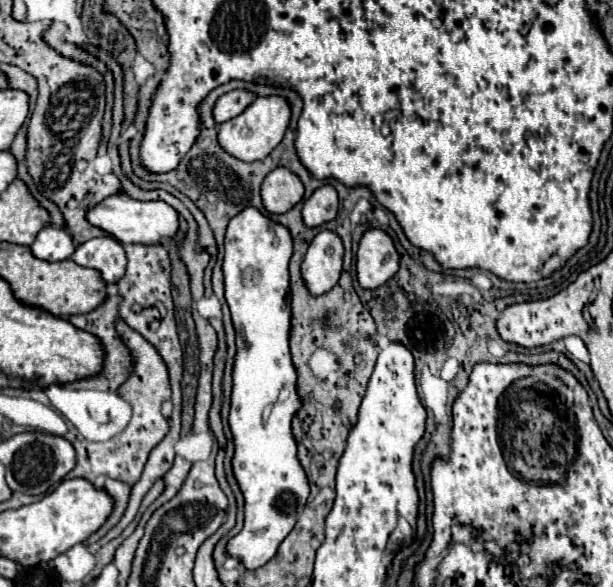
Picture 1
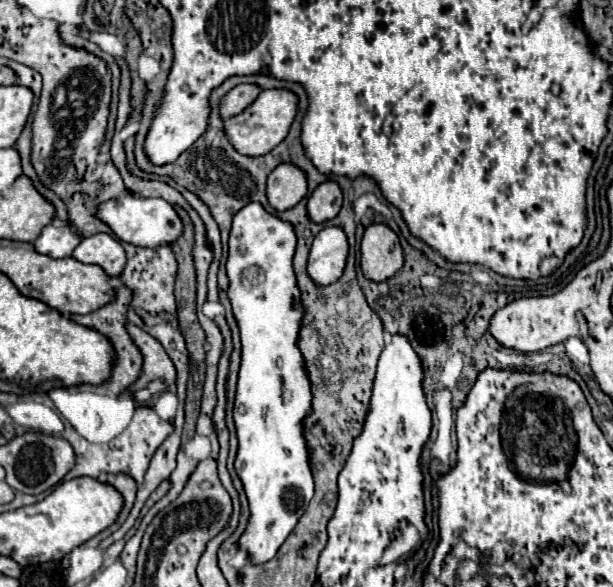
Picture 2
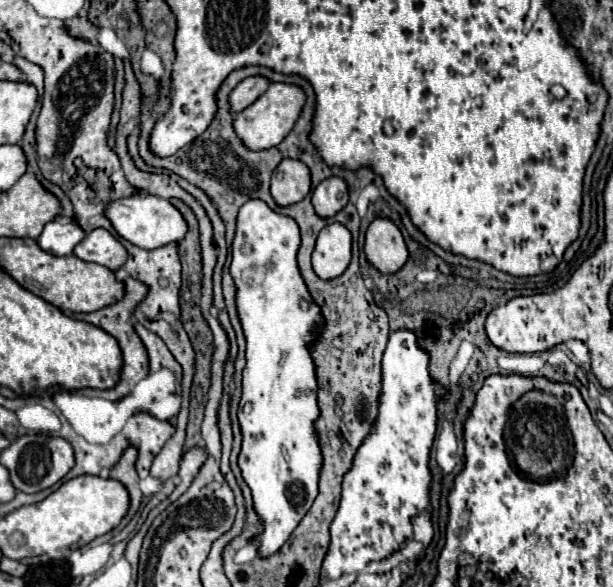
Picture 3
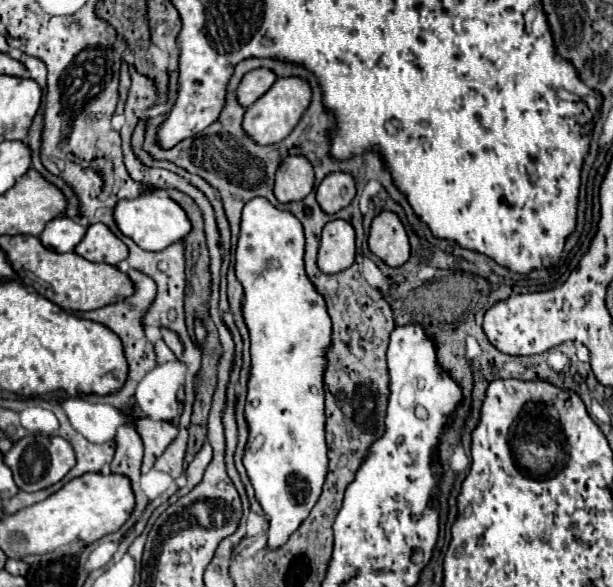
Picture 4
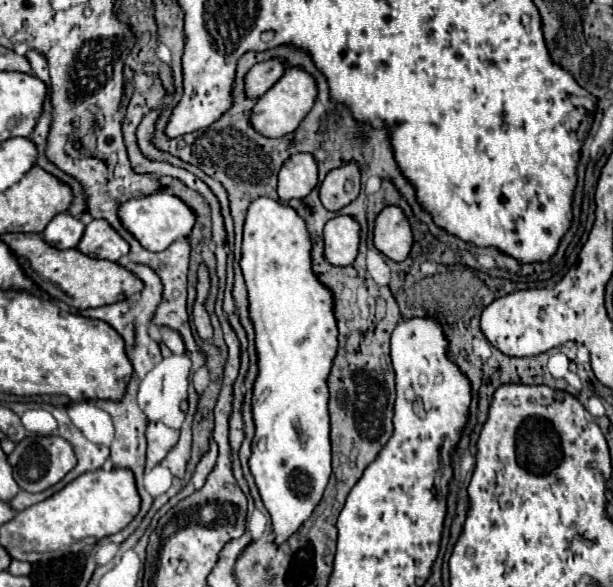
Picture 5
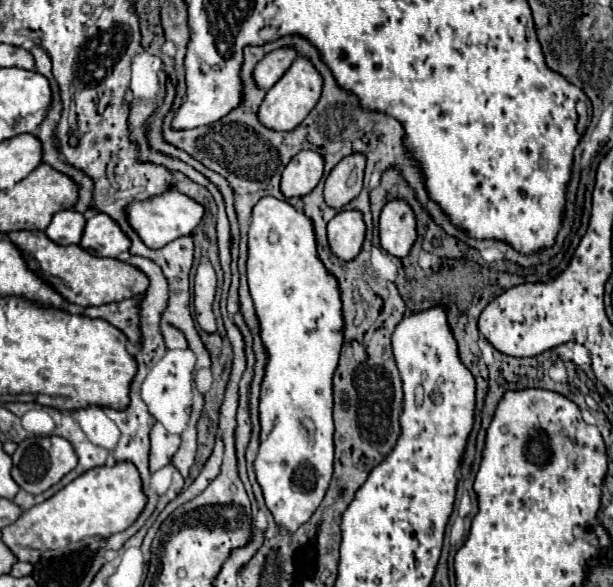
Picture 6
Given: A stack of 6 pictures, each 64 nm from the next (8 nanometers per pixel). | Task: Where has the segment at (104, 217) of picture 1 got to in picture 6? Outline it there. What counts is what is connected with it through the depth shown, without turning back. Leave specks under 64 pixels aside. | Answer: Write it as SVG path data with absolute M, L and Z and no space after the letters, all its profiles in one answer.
M170 190L170 192L164 192L162 196L152 198L152 200L132 202L128 206L128 220L148 248L162 248L180 236L192 234L192 230L200 224L204 212L206 210L200 202L192 200L190 196L186 196L178 190Z

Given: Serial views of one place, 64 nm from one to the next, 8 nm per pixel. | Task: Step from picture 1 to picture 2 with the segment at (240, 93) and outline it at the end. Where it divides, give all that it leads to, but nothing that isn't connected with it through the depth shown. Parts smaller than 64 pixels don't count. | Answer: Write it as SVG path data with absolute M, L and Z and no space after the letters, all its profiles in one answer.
M238 84L224 96L222 106L220 106L220 116L226 120L240 114L244 108L248 108L256 100L260 92L262 88L258 84Z

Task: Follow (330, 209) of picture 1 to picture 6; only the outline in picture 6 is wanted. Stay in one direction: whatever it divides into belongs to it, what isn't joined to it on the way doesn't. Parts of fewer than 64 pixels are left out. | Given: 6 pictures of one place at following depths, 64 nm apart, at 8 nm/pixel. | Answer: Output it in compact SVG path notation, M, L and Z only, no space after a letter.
M354 152L352 156L340 160L340 164L336 164L336 168L330 172L324 184L326 204L340 210L352 198L356 198L362 190L364 168L366 168L366 160L364 156L360 156L360 152Z

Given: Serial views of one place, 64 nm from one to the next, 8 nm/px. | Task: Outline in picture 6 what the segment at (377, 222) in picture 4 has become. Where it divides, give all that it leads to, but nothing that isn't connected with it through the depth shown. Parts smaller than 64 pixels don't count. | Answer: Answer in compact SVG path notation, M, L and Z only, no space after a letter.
M394 198L380 214L380 244L398 258L404 258L416 240L416 216L408 202Z

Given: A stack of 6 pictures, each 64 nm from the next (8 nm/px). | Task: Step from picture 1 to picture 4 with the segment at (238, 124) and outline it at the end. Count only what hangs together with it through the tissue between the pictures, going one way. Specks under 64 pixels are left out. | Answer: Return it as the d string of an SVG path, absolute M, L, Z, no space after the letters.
M298 76L278 78L264 96L260 96L252 106L248 106L242 126L244 126L246 134L252 136L258 144L280 142L296 128L302 114L308 110L310 100L312 100L312 88L306 80L302 80Z

